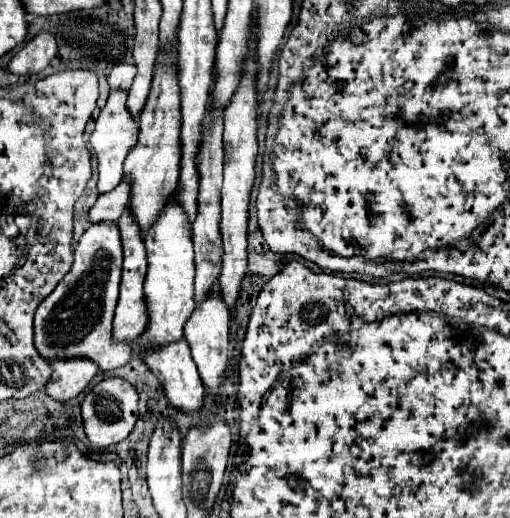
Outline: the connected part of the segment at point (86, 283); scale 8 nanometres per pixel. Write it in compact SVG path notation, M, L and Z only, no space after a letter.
M116 223L90 225L74 249L74 263L58 287L38 305L34 317L34 345L44 359L90 359L100 371L112 371L132 359L128 343L112 343L112 317L118 301L118 285L122 273L122 243Z

